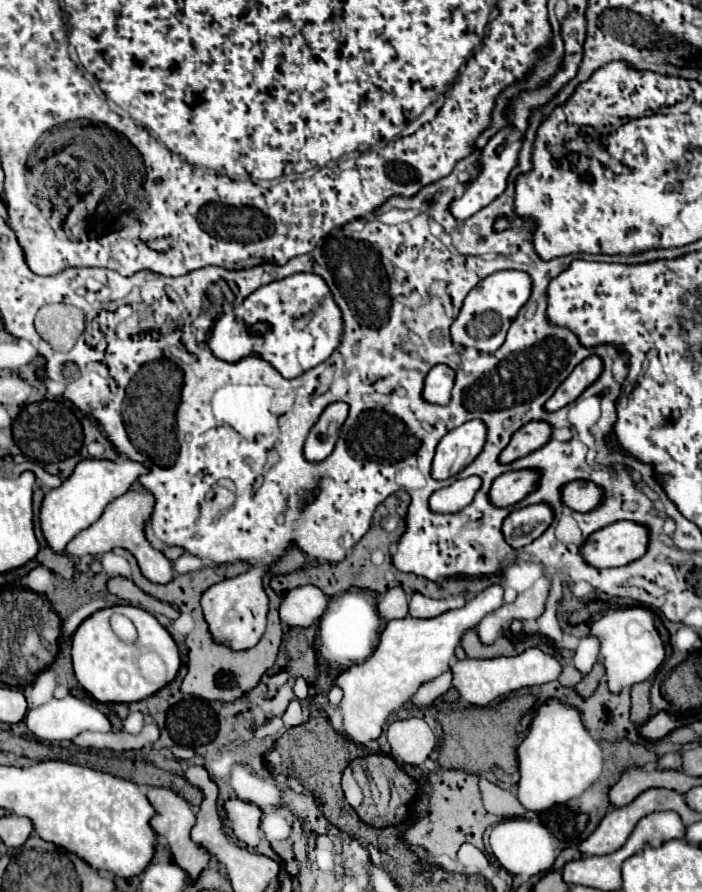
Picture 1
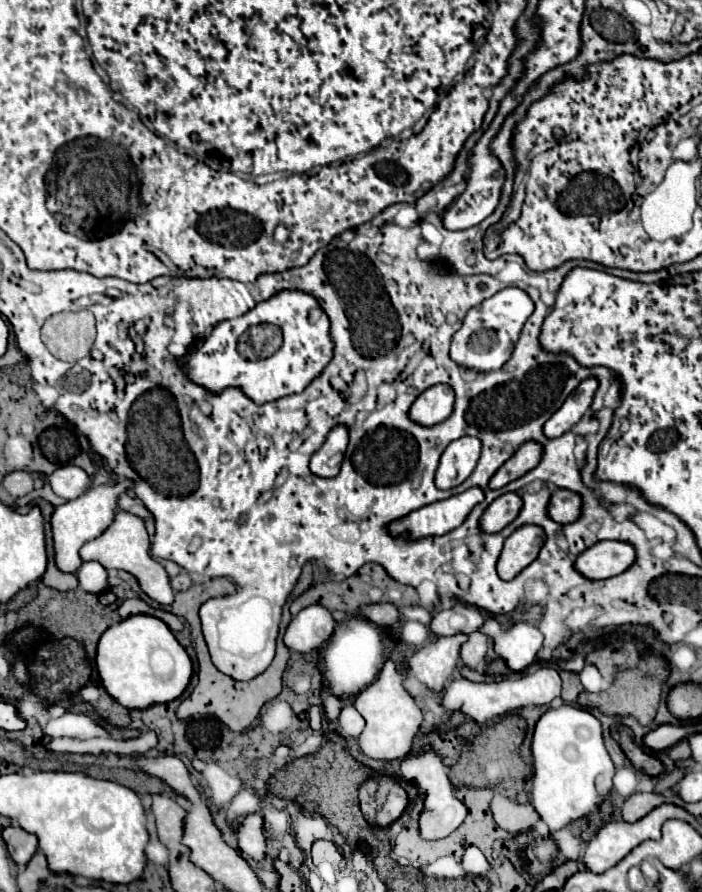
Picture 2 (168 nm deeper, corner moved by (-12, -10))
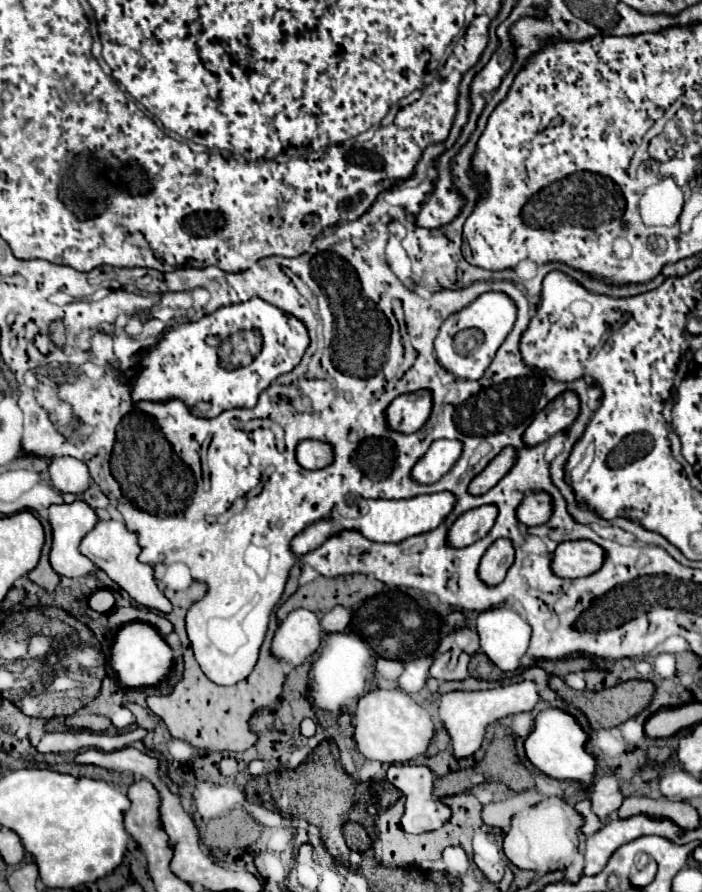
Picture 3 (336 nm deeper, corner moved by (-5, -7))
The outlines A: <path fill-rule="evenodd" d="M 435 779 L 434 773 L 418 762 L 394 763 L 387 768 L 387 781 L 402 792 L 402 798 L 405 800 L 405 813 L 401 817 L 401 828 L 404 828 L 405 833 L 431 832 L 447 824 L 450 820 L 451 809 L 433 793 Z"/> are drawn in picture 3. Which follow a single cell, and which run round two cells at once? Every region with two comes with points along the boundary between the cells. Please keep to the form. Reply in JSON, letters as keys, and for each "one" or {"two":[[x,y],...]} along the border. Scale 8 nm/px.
{"A":"one"}

